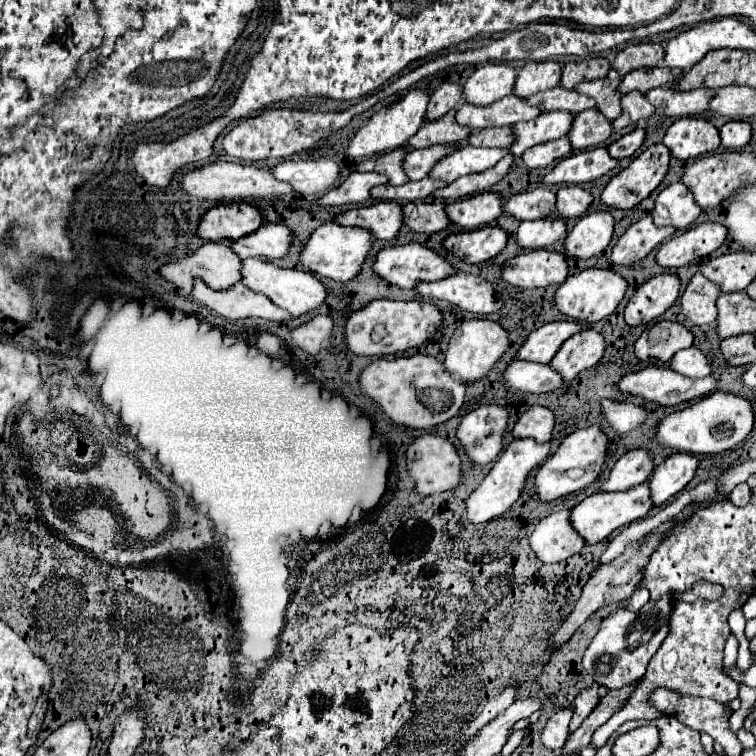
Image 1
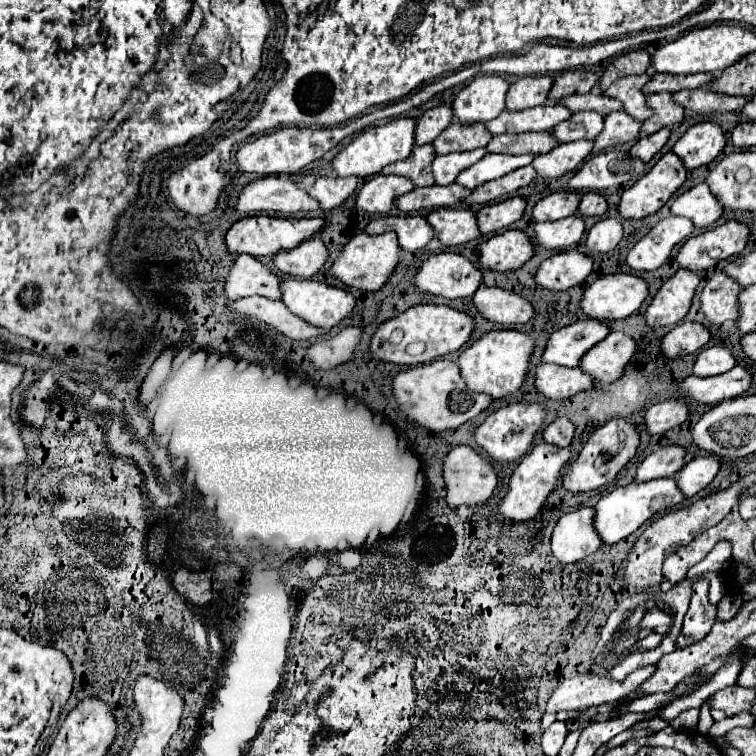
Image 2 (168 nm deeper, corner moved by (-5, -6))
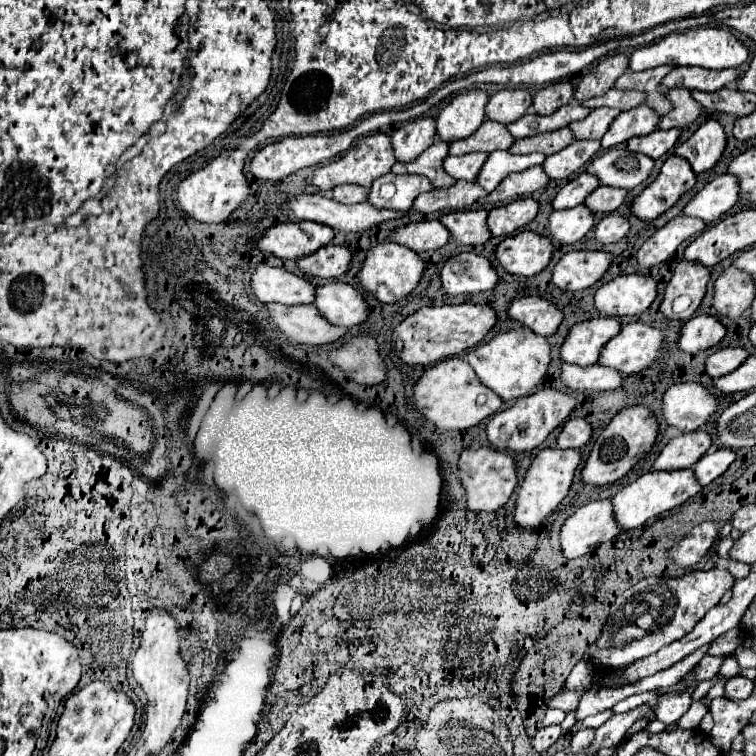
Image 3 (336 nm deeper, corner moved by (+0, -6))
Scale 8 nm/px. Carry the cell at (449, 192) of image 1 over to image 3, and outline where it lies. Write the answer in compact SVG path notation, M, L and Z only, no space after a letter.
M536 165L536 167L530 167L530 169L522 171L522 173L508 175L496 187L496 191L488 193L488 197L482 199L480 203L502 205L502 203L514 201L516 197L526 197L526 195L532 195L538 189L544 189L548 185L548 181L550 181L550 177L544 173L544 167Z

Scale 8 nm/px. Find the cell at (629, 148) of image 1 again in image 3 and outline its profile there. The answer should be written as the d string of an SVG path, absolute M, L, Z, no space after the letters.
M656 129L644 137L632 137L628 139L628 149L630 151L636 151L636 153L646 153L648 157L652 159L658 159L662 157L664 153L668 153L678 137L682 135L682 129L668 129L668 131L662 131L662 129Z

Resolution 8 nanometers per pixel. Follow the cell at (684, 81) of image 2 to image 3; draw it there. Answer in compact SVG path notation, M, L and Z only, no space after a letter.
M680 67L680 81L676 85L698 91L718 91L742 75L740 69L710 71L704 67Z

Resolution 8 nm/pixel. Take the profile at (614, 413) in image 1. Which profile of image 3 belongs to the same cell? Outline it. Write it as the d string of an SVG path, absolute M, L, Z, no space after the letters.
M698 381L672 385L664 395L664 417L670 427L696 431L718 411L718 399Z

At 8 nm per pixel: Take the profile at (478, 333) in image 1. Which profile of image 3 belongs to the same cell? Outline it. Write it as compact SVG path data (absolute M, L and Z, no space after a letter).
M528 327L512 329L506 333L498 333L488 343L474 347L468 353L468 363L476 371L478 379L490 387L496 395L500 395L504 401L520 399L542 381L542 377L548 371L552 357L550 357L550 343L546 337L536 335Z

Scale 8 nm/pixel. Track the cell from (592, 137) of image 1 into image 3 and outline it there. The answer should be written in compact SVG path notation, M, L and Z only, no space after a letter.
M638 105L630 111L624 111L614 119L610 129L606 131L602 147L610 149L614 145L626 143L634 135L648 135L658 129L658 121L660 115L650 105Z

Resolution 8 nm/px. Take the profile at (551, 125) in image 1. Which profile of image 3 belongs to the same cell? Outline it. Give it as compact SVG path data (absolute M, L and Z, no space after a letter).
M600 107L594 109L586 119L574 121L568 127L572 129L576 139L602 139L602 135L608 131L610 123L620 115L618 109L610 107Z

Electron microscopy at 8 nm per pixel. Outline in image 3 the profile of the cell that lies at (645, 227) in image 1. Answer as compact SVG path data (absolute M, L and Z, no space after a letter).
M680 215L680 217L672 219L668 225L658 229L640 247L640 251L636 255L638 265L642 269L648 269L648 267L654 267L654 265L670 259L682 241L702 233L706 227L708 225L702 219L694 219L694 217L686 217L686 215Z

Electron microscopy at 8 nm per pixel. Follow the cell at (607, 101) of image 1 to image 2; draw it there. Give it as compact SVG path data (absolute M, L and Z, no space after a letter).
M639 75L639 77L621 77L617 79L603 95L619 99L623 103L623 111L629 113L633 119L645 121L651 117L653 111L645 107L645 95L641 93L641 87L649 81L649 75Z

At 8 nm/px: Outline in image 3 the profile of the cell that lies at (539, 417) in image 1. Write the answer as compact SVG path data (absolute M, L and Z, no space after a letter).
M576 417L566 421L556 443L560 449L582 449L584 445L588 445L590 437L592 437L592 425L586 419Z

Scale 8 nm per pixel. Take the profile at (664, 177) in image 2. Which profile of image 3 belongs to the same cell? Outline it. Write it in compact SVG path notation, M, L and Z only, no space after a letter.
M670 155L660 175L632 203L632 213L642 221L652 221L668 211L684 193L696 185L696 173L686 159Z

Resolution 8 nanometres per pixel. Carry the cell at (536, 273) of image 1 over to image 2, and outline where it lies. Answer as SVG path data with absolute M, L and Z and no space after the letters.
M563 251L545 259L537 273L535 283L551 291L571 289L587 279L593 269L593 259L579 251Z

